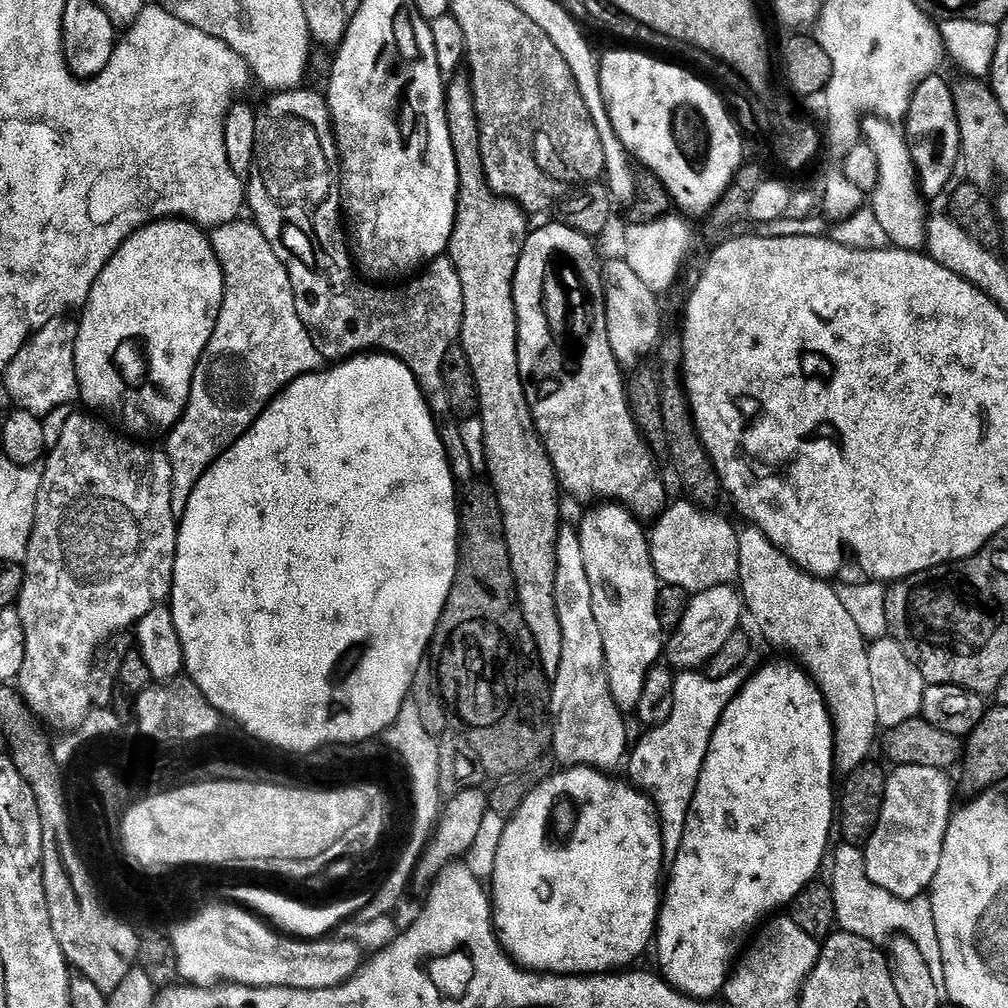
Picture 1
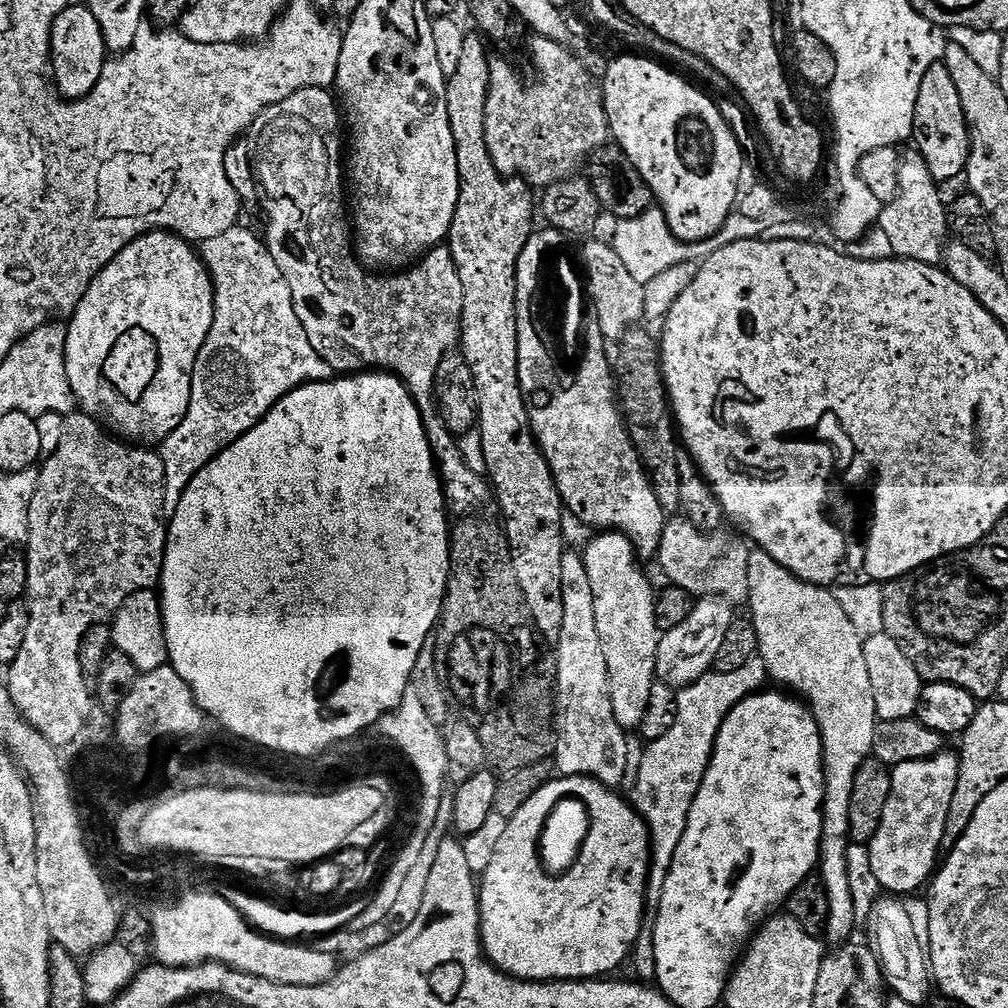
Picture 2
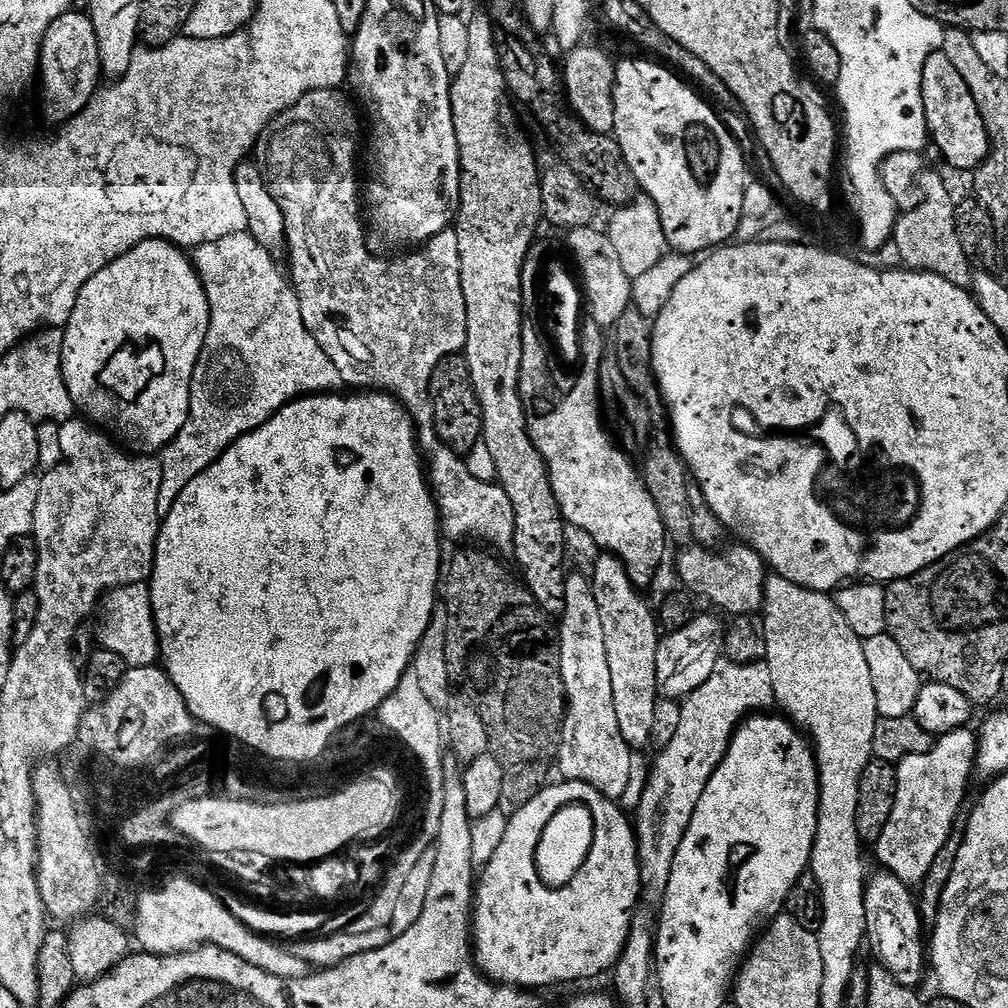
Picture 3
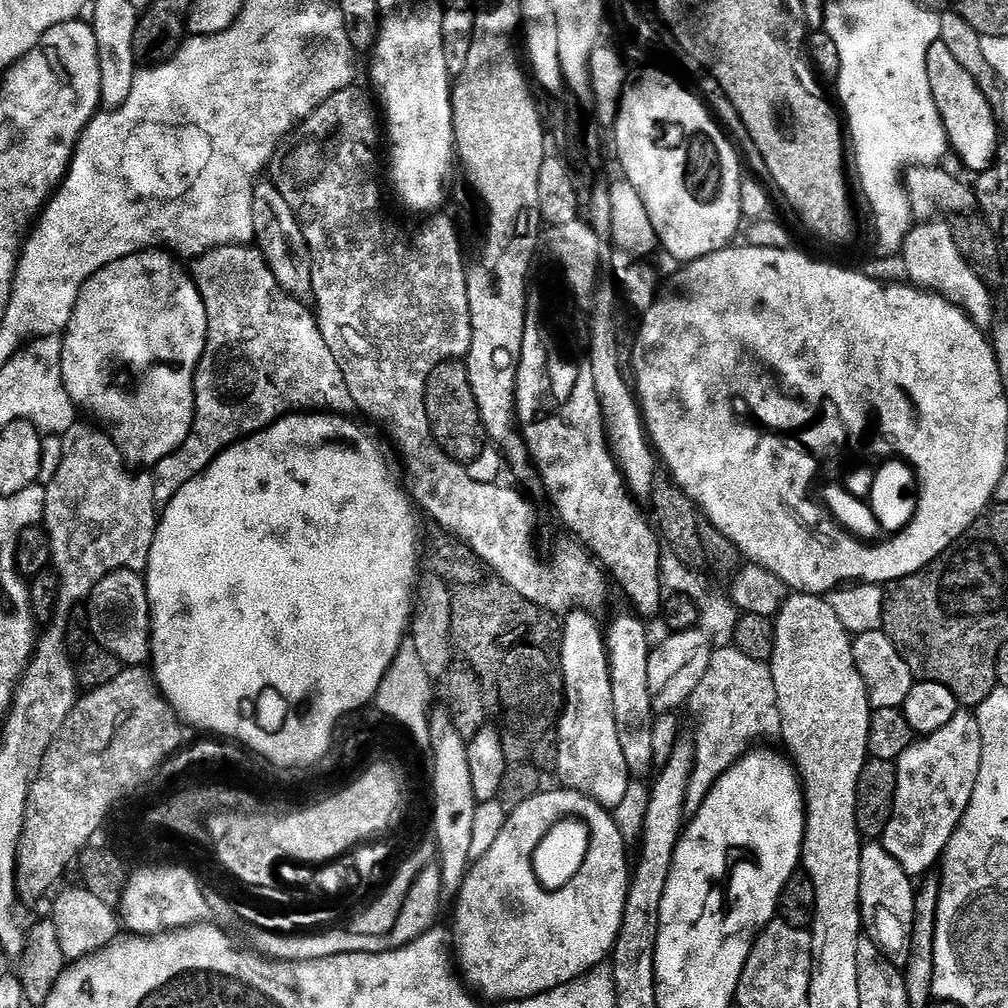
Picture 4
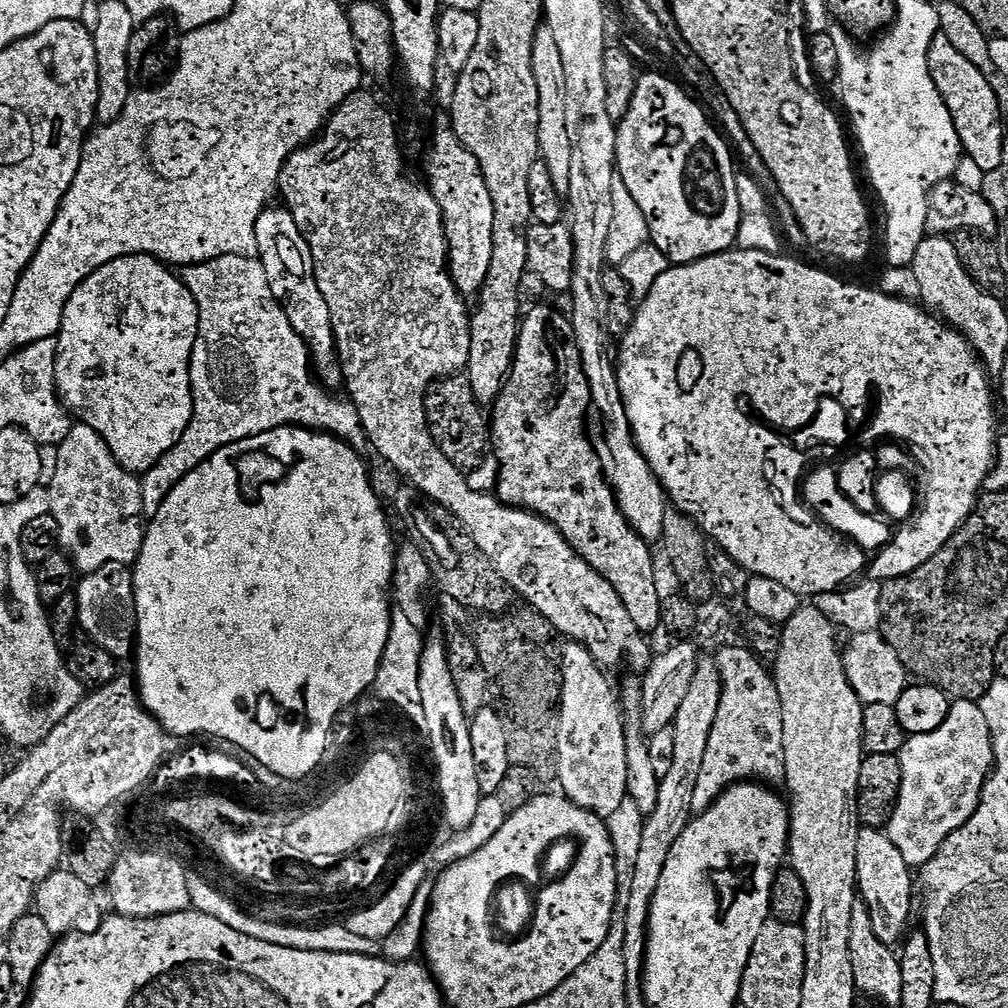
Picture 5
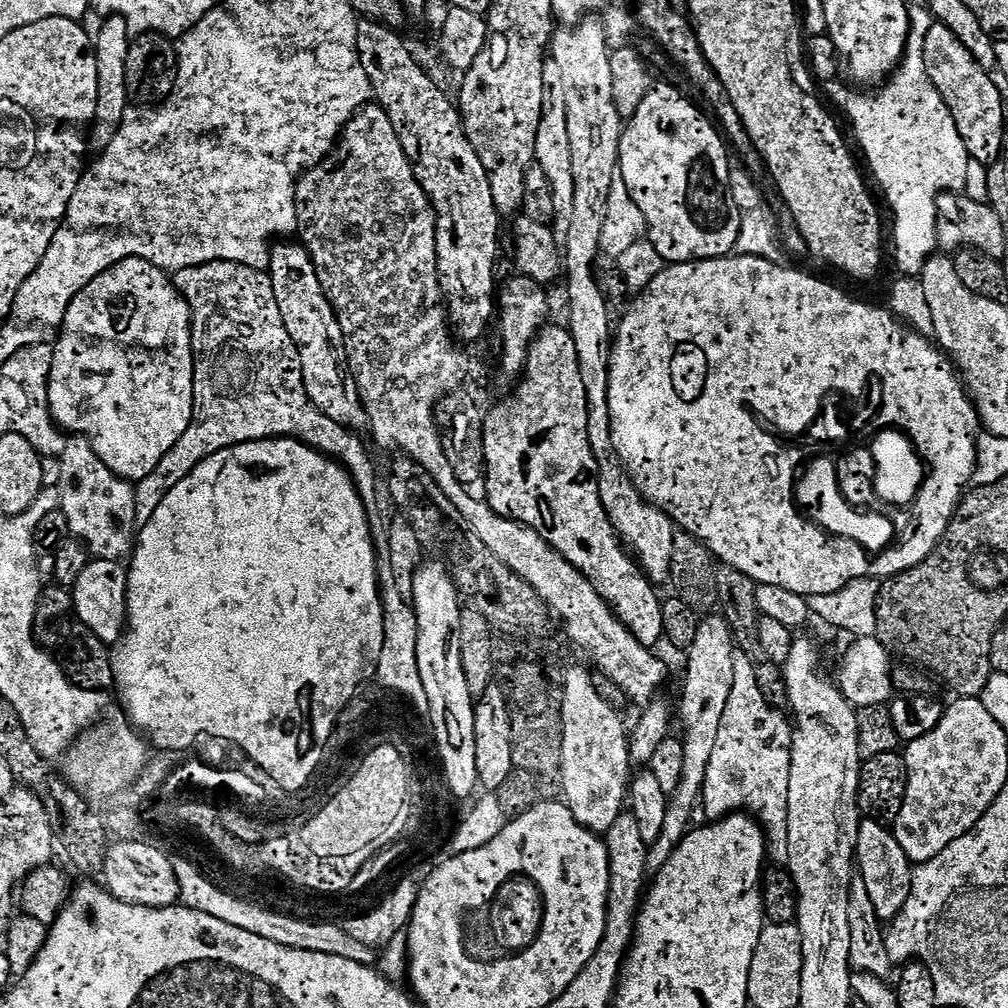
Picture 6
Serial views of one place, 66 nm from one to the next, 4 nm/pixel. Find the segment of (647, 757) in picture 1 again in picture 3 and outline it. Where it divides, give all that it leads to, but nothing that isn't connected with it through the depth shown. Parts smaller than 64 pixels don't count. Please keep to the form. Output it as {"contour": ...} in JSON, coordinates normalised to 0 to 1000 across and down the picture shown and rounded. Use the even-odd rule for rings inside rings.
{"contour":[[[715,657],[711,659],[708,669],[704,669],[704,673],[700,673],[700,677],[692,681],[692,685],[679,691],[675,698],[677,716],[673,716],[673,724],[669,727],[669,732],[665,732],[665,740],[654,743],[652,750],[655,751],[646,755],[643,779],[637,788],[635,798],[629,804],[631,831],[638,852],[667,852],[685,819],[685,812],[692,800],[692,792],[696,792],[696,784],[700,784],[700,776],[704,776],[708,764],[716,756],[727,728],[739,712],[765,703],[769,696],[764,665],[757,657],[752,659]]]}

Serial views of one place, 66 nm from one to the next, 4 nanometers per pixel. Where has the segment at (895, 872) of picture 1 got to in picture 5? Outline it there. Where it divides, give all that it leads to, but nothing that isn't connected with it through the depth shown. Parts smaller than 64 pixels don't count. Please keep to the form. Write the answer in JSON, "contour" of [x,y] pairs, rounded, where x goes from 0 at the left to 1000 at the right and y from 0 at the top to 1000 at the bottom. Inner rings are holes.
{"contour":[[[949,694],[945,697],[938,716],[923,728],[901,730],[895,744],[891,747],[895,760],[895,780],[887,808],[879,822],[883,835],[891,839],[895,851],[899,851],[902,861],[916,862],[917,858],[931,847],[935,835],[955,819],[970,804],[972,789],[976,787],[976,778],[984,768],[988,756],[984,725],[978,720],[978,708],[974,708],[971,697],[967,694]]]}

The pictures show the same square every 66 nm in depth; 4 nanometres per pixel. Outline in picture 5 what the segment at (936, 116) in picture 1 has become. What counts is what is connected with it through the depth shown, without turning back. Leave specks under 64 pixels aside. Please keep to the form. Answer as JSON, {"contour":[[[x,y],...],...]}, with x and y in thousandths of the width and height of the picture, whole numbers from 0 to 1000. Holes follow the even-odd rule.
{"contour":[[[935,34],[929,35],[927,42],[923,42],[921,68],[927,77],[927,85],[931,85],[931,93],[935,93],[942,109],[942,117],[950,129],[955,154],[970,161],[977,173],[990,169],[994,161],[994,149],[998,146],[997,120],[992,113],[990,97],[974,69],[970,69],[970,65],[966,65],[966,62],[962,62],[958,54],[950,54],[950,50],[946,50],[946,45],[942,43],[942,38]]]}

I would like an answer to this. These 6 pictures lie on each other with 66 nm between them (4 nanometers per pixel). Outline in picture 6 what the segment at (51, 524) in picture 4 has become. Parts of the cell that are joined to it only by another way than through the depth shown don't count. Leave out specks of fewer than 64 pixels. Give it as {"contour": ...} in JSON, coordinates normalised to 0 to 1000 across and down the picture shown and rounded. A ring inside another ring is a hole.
{"contour":[[[82,433],[68,436],[65,446],[58,453],[58,460],[59,507],[65,510],[68,529],[82,537],[92,553],[122,557],[132,547],[137,535],[134,483],[113,470]]]}

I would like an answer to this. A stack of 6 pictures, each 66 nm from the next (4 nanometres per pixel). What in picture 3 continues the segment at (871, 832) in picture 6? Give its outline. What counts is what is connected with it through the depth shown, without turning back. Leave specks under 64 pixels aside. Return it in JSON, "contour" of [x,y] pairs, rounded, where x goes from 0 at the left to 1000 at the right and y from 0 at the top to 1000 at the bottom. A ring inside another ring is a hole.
{"contour":[[[869,863],[860,870],[857,878],[859,899],[859,933],[873,947],[872,955],[897,979],[908,981],[919,964],[919,935],[913,931],[915,914],[910,890],[902,878],[882,865]]]}

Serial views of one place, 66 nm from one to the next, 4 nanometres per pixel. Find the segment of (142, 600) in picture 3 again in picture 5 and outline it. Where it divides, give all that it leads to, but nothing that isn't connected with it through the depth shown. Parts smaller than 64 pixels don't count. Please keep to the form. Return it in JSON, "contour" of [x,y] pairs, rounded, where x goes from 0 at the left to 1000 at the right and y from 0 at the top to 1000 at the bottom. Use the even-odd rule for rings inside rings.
{"contour":[[[109,558],[97,565],[86,568],[73,584],[73,590],[77,597],[75,613],[78,626],[83,626],[82,630],[86,634],[97,641],[101,641],[101,645],[105,645],[105,649],[109,649],[117,657],[123,657],[126,651],[128,654],[135,641],[135,594],[133,593],[131,569],[132,564],[128,561]]]}

